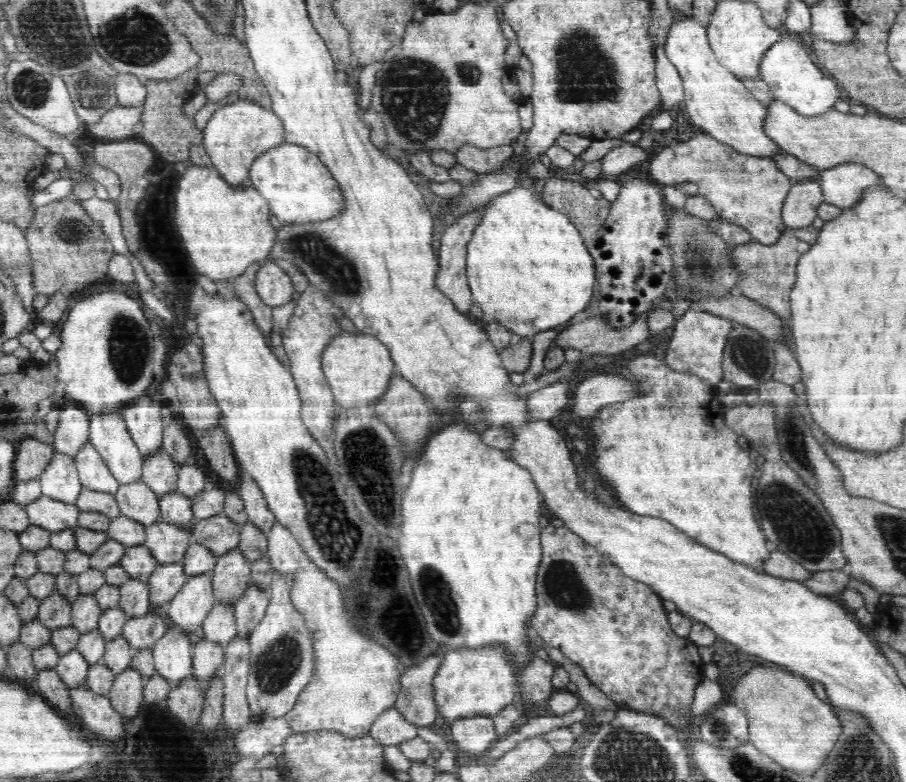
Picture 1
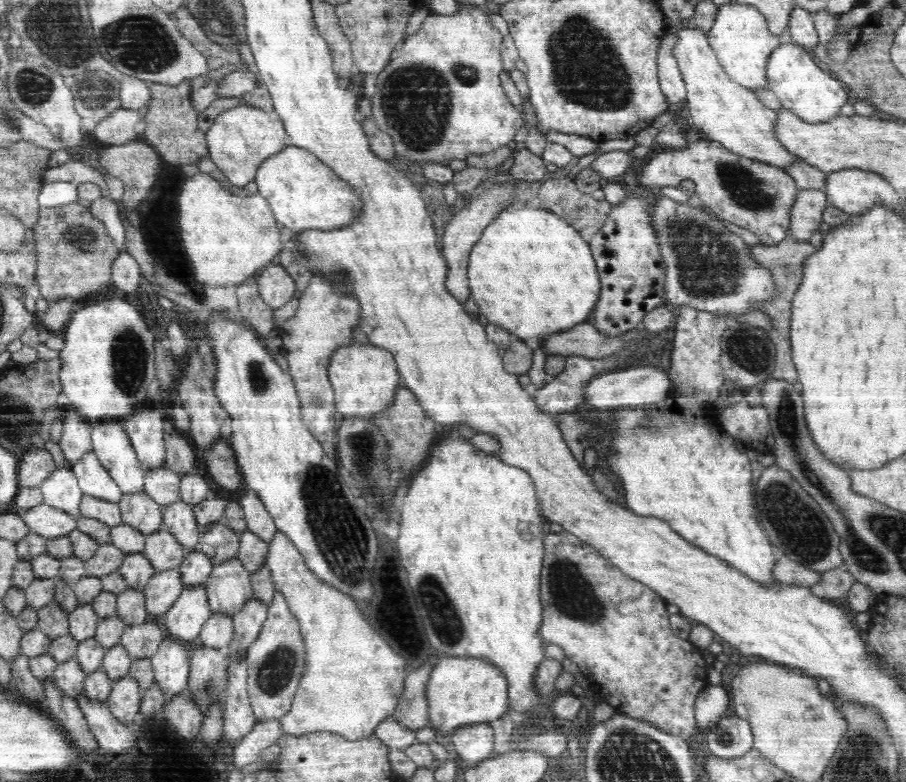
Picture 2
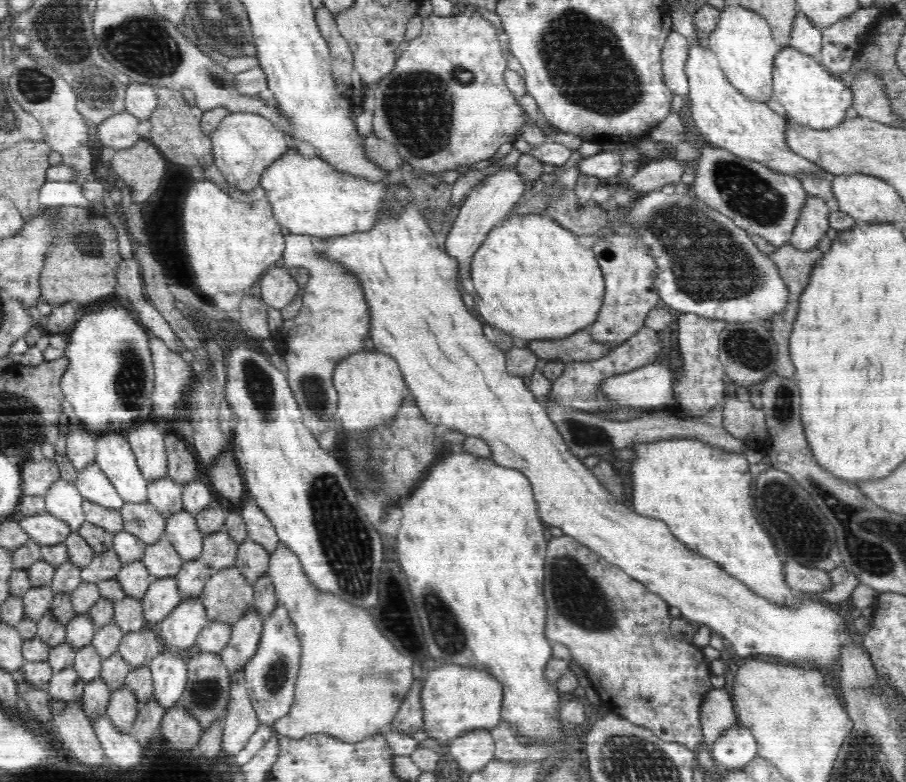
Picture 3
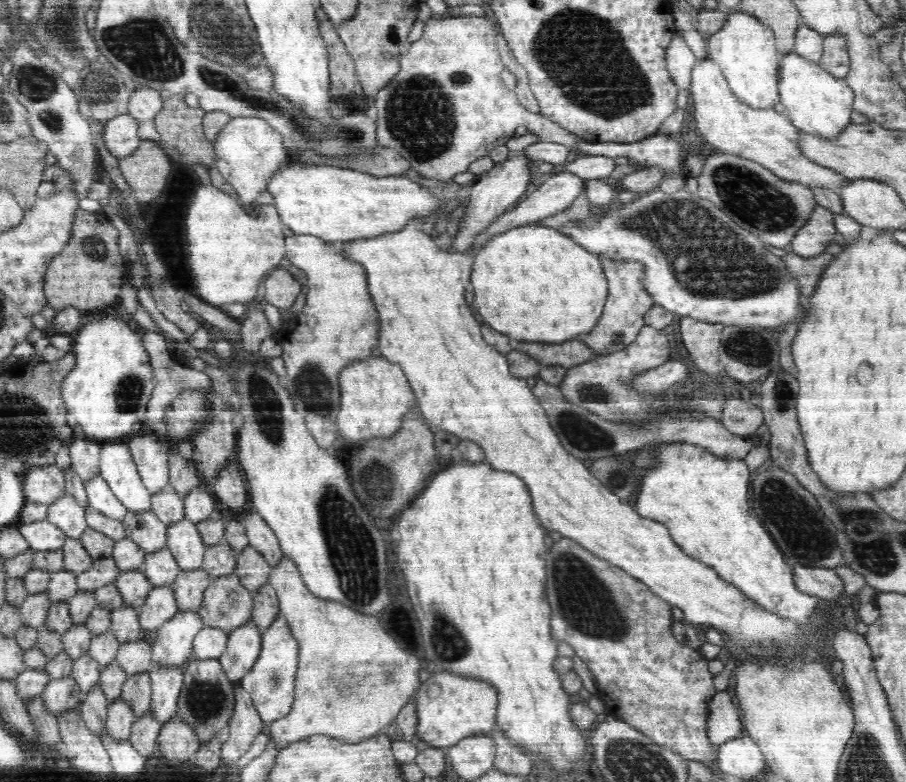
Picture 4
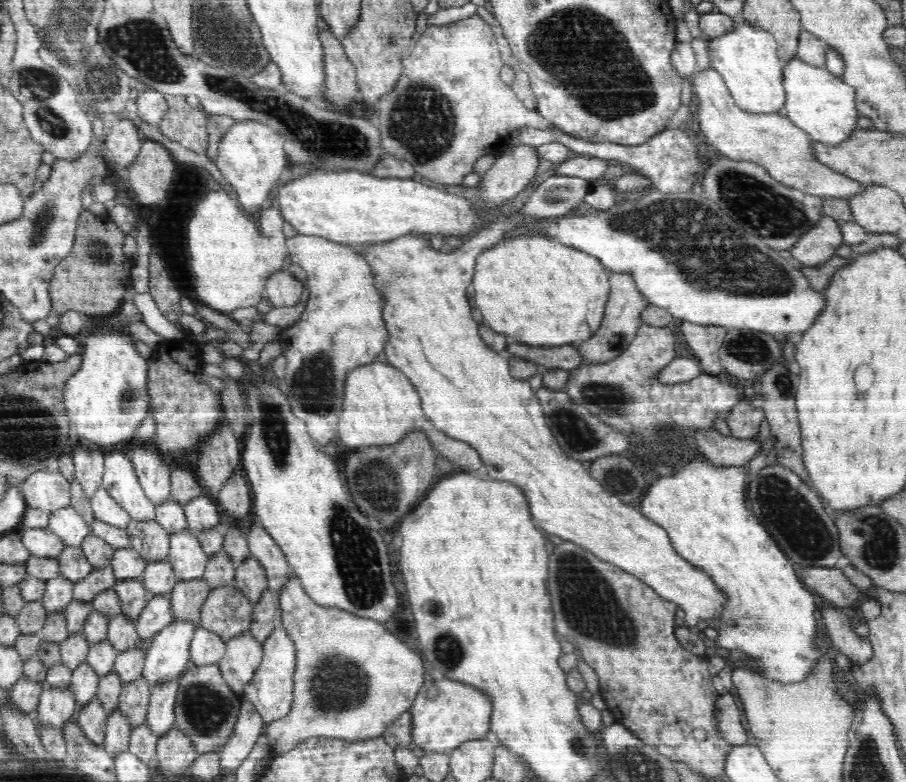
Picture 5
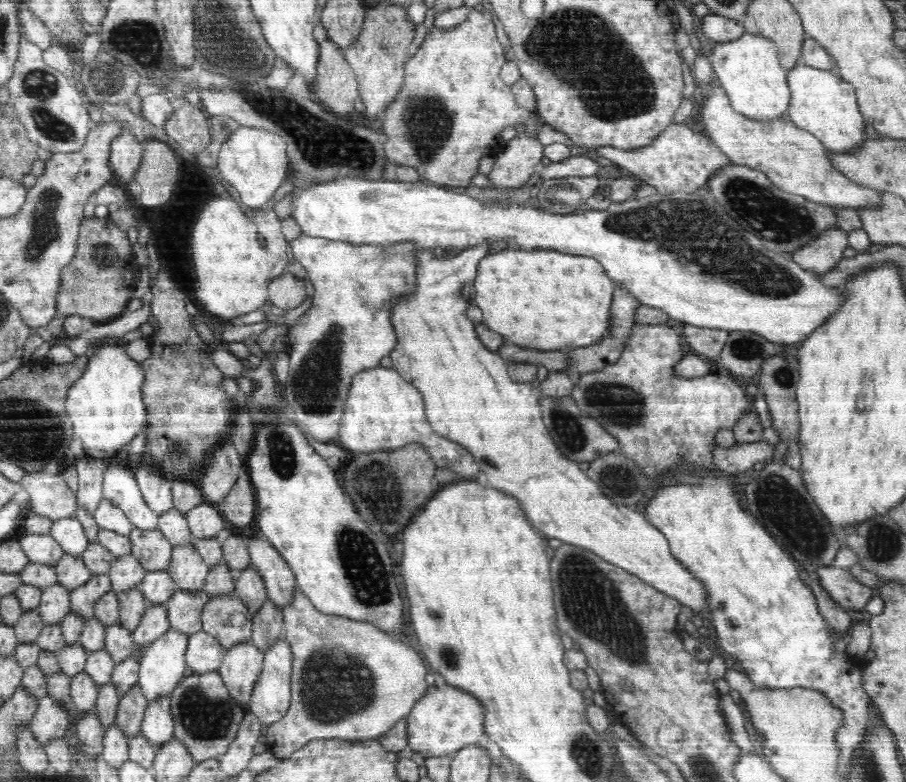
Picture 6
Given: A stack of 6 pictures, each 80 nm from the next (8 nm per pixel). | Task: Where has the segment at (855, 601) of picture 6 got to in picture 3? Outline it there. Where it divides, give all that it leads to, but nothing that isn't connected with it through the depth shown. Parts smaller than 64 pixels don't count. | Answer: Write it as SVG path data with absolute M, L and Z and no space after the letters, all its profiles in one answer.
M787 559L784 565L786 580L794 592L815 595L832 588L832 580L830 580L829 573L824 570L808 568L798 564L798 562Z

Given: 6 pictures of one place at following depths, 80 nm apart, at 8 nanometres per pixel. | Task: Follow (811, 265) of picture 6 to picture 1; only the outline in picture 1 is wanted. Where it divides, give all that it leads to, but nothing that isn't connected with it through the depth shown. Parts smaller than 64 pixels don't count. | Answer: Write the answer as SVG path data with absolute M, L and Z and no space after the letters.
M817 180L794 183L782 210L787 228L791 230L812 225L817 208L824 202L822 188Z

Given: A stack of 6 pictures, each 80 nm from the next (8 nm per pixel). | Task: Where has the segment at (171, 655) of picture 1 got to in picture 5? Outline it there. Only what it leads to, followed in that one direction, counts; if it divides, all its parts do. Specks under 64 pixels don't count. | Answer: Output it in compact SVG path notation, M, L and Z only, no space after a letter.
M179 680L158 684L152 688L145 722L150 726L152 732L158 735L158 738L175 726L174 708Z

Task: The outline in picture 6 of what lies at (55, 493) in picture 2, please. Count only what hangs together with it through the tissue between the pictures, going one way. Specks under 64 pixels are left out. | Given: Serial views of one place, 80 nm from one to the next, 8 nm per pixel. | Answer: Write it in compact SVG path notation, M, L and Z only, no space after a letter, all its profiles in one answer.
M75 516L74 518L53 522L50 536L58 542L65 554L71 556L82 556L89 544L82 524Z

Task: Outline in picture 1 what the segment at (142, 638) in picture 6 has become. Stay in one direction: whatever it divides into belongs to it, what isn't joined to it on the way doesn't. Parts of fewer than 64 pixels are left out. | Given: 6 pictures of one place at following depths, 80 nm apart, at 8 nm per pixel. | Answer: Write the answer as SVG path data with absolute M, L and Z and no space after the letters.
M183 561L174 564L159 564L147 580L151 607L157 608L169 603L188 582L183 571Z

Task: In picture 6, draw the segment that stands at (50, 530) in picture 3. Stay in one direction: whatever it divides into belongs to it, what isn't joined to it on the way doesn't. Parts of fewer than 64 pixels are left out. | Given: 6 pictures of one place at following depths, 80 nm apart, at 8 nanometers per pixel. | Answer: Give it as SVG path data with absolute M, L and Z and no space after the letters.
M26 534L19 540L30 562L55 567L65 554L58 542L49 534Z

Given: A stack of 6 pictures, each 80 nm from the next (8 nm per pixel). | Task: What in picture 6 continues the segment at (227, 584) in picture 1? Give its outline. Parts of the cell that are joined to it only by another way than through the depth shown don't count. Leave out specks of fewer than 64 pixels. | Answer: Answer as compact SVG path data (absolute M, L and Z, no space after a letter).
M235 594L211 598L201 612L202 631L216 638L224 648L230 648L236 643L245 643L251 640L252 615L250 610L245 608L245 605L235 597Z

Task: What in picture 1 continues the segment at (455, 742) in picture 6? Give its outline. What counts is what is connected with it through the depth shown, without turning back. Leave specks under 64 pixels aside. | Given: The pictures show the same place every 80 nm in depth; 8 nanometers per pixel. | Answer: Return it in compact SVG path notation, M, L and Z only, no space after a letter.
M462 648L443 654L443 664L431 682L432 696L436 712L452 724L466 718L486 716L491 718L507 704L516 700L514 696L514 667L499 648L480 648L471 650Z

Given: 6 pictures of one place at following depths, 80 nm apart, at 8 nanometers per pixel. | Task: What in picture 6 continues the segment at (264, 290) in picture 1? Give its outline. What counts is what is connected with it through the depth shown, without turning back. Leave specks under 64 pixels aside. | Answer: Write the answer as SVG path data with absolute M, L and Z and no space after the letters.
M282 273L278 278L269 282L268 299L282 311L300 306L308 296L307 285L290 273Z

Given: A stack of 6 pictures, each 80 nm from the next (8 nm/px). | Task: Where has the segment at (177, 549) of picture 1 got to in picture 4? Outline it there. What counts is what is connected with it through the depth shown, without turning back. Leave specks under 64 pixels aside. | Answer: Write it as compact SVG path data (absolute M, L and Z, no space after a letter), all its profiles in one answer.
M166 547L153 555L146 555L142 573L148 581L156 586L172 586L174 579L181 572L181 567L174 559L173 553Z

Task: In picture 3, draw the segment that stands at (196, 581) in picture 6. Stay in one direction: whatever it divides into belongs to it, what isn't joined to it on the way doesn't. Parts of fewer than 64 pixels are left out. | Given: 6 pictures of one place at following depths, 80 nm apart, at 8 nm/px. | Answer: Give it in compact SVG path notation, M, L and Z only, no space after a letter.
M182 508L166 519L165 539L169 540L184 562L199 560L204 538L195 516L186 509Z

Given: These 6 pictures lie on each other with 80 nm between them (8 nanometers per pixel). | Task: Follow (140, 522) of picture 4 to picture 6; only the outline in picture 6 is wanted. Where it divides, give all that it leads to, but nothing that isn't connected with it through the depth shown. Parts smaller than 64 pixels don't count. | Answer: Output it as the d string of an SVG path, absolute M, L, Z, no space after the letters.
M133 528L128 538L132 546L131 554L147 572L168 571L173 559L173 545L167 541L162 532L158 529L142 532L138 528Z

